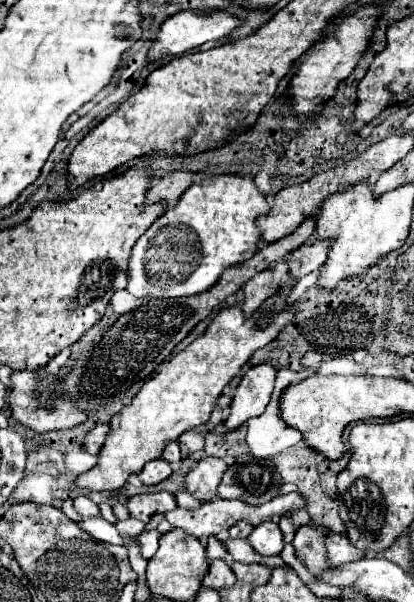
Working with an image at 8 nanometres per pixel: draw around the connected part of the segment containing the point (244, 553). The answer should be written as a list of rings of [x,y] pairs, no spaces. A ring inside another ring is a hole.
[[[227,538],[223,542],[225,550],[233,556],[233,560],[237,562],[243,562],[243,564],[263,564],[265,562],[265,556],[257,554],[253,550],[253,546],[249,544],[249,540],[237,540],[237,538]]]

